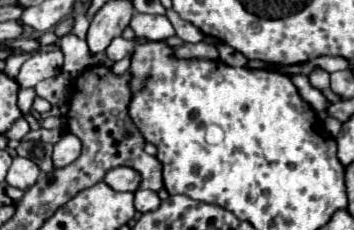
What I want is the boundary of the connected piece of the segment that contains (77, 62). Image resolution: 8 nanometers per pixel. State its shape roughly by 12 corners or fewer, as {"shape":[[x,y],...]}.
{"shape":[[73,33],[59,37],[67,79],[91,65],[113,65],[103,53],[91,55],[87,41]]}

